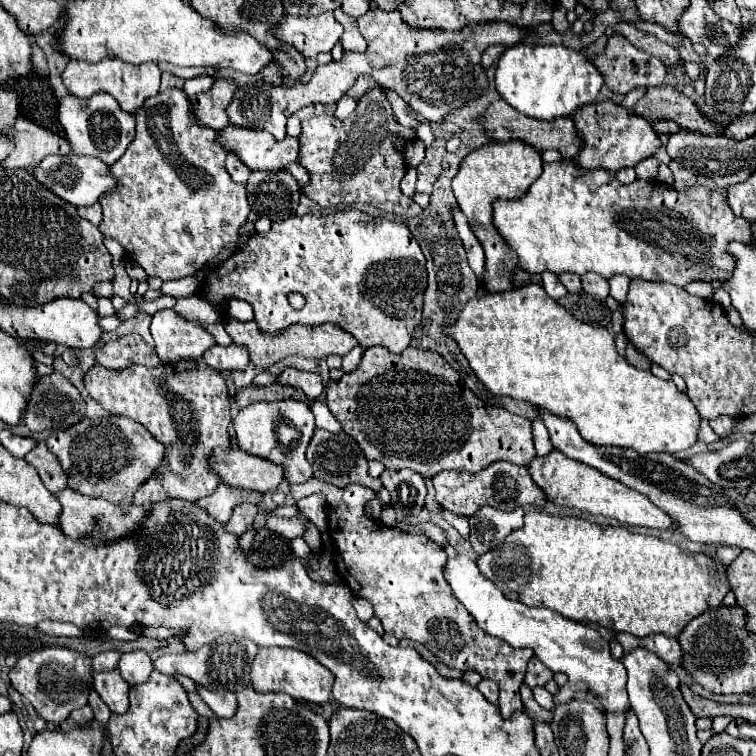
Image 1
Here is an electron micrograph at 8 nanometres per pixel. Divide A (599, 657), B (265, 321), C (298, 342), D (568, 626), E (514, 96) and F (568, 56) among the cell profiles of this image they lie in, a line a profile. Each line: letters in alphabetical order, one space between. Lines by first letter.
A D
B
C
E F

